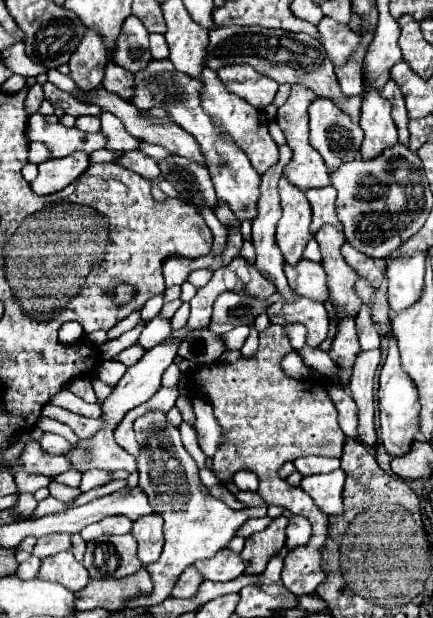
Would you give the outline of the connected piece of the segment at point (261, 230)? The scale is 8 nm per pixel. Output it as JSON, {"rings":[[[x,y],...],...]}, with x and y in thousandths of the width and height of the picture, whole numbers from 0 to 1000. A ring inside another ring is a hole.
{"rings":[[[661,233],[647,236],[647,259],[642,259],[628,272],[619,272],[619,275],[605,282],[600,324],[596,324],[596,333],[591,333],[596,346],[591,346],[591,353],[582,356],[582,395],[587,395],[587,405],[591,405],[591,424],[587,424],[587,427],[596,430],[596,437],[605,437],[605,443],[614,443],[614,450],[624,450],[624,453],[633,456],[637,469],[651,472],[656,485],[665,485],[665,489],[674,489],[674,485],[684,482],[684,476],[665,466],[661,443],[656,443],[656,437],[651,437],[656,417],[651,417],[651,408],[647,408],[647,401],[642,401],[642,395],[637,395],[637,382],[633,382],[633,379],[637,379],[642,353],[647,353],[647,346],[651,346],[651,340],[647,340],[647,314],[642,314],[642,291],[647,291],[647,285],[651,285],[656,269],[670,262],[670,256],[674,256],[674,243],[670,243]]]}

